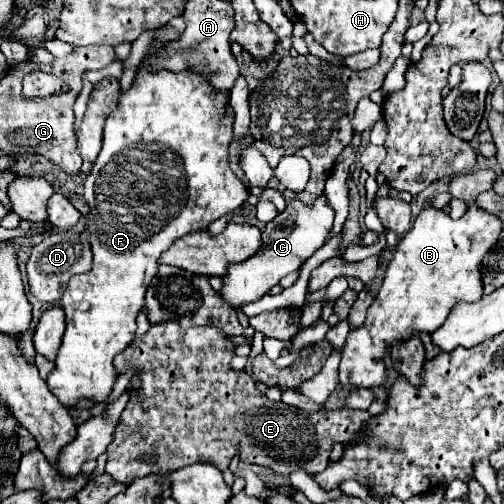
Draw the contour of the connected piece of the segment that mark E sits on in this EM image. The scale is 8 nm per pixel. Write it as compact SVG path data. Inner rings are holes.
M158 323L158 325L152 325L146 335L142 339L134 339L122 353L118 353L114 357L114 367L118 373L126 373L128 369L132 367L142 367L142 373L140 373L140 379L142 379L142 391L136 393L136 391L130 391L130 403L126 405L126 409L122 411L120 415L120 421L116 425L116 433L114 433L114 441L110 443L108 447L108 461L106 461L106 471L118 481L118 483L124 483L124 485L130 485L136 477L146 477L146 475L152 475L152 473L170 473L170 471L178 471L186 465L194 465L194 463L214 463L216 467L220 467L220 471L224 471L234 453L240 451L240 461L244 463L256 463L256 465L264 465L280 475L290 475L290 471L296 471L296 469L304 469L306 473L310 475L316 475L318 471L324 471L328 461L330 461L330 455L326 455L326 451L330 451L336 443L342 443L342 445L352 445L360 439L362 431L364 431L364 423L370 419L370 413L368 411L356 411L356 409L342 409L342 411L318 411L318 413L306 413L302 409L296 409L296 407L290 407L290 405L284 405L284 403L272 403L268 401L254 385L254 379L242 371L242 373L234 373L230 369L230 359L234 355L234 345L228 341L228 337L218 329L218 327L192 327L192 329L182 329L178 327L178 323ZM148 453L148 455L154 455L150 461L142 461L140 457Z

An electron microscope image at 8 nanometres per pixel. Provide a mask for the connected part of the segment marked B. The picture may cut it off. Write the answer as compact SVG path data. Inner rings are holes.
M478 169L452 179L448 191L470 205L466 215L458 221L452 221L440 209L424 209L418 213L412 229L398 243L394 257L386 267L384 283L368 309L366 321L358 331L350 331L346 337L338 379L342 387L384 387L388 379L384 365L386 349L412 335L434 333L442 327L456 303L472 303L482 297L480 263L486 251L498 241L502 221L484 209L478 209L474 197L492 189L494 179L496 175L492 169Z

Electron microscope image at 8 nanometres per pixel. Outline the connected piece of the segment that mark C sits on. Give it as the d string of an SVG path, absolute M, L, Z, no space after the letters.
M324 195L318 197L312 207L306 207L300 201L298 203L292 201L290 207L284 209L284 213L276 215L270 223L266 223L262 231L262 251L258 251L258 255L252 255L242 263L230 265L230 271L222 277L224 285L218 291L218 295L230 307L242 307L246 303L258 301L274 285L278 285L278 281L284 275L298 271L300 265L324 245L326 235L332 229L332 221L334 221L334 211L328 207Z

